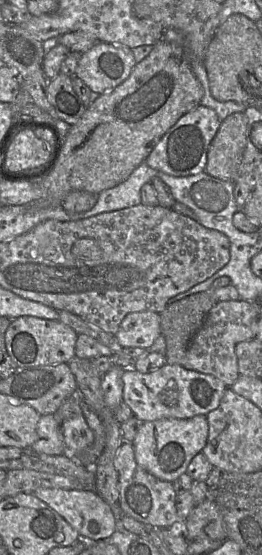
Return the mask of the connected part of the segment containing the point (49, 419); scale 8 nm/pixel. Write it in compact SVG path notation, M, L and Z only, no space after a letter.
M54 414L41 416L37 424L37 440L31 448L38 453L47 455L66 453L62 426Z

